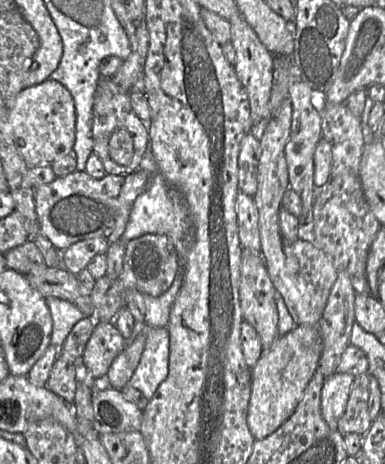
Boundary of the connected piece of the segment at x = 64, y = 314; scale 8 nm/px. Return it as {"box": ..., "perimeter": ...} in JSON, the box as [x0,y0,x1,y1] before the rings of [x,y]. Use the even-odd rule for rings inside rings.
{"box":[46,297,86,346],"perimeter":[[[46,297],[53,327],[50,344],[62,346],[73,326],[86,316],[74,304],[55,297]]]}

